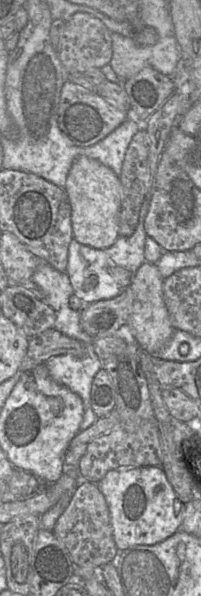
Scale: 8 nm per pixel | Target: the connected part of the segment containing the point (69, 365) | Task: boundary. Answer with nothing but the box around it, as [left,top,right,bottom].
[45,350,102,430]

